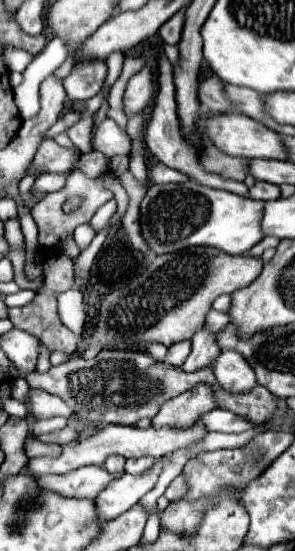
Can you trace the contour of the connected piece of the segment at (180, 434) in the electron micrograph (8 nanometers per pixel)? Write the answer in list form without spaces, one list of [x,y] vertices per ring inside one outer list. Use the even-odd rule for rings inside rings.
[[[196,418],[188,428],[172,428],[172,426],[162,426],[162,428],[154,428],[152,424],[148,428],[136,428],[136,426],[106,426],[102,430],[98,430],[98,434],[94,434],[88,440],[82,440],[80,444],[66,444],[64,452],[60,454],[60,458],[32,458],[26,466],[26,470],[34,476],[44,476],[44,474],[66,474],[70,470],[76,470],[80,466],[90,466],[90,464],[104,464],[104,460],[110,454],[120,454],[124,458],[140,458],[140,456],[166,456],[172,454],[180,448],[186,448],[190,444],[200,442],[204,436],[208,434],[208,430],[204,428],[204,424],[200,422],[200,418]]]

